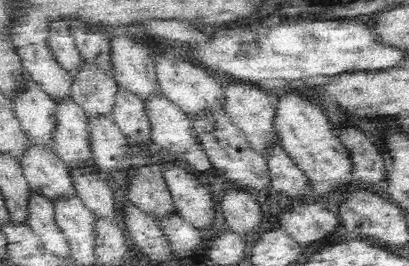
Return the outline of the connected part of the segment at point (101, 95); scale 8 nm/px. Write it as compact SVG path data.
M85 60L82 66L83 69L73 78L73 100L85 110L89 119L112 118L118 89L116 81Z

